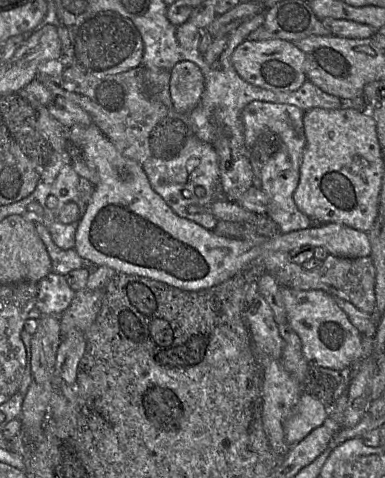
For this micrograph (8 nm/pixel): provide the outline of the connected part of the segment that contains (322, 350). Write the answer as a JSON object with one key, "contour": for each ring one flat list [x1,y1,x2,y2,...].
{"contour":[[281,286,281,294,287,322,300,338,302,353,310,366,342,370,362,358,363,335,352,325,331,294,285,286]]}

